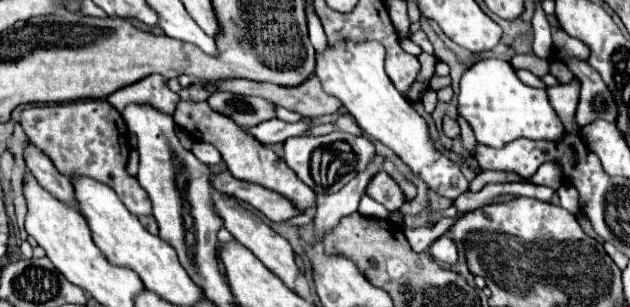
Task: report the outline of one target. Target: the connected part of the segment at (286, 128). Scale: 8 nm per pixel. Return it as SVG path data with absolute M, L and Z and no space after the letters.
M271 118L269 122L261 122L257 126L251 126L247 132L257 138L261 144L277 144L277 142L285 142L291 136L301 136L307 130L309 118L297 124L287 124L283 120Z

